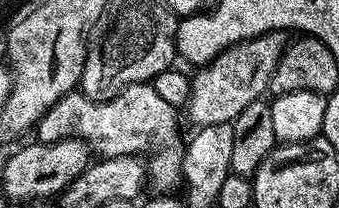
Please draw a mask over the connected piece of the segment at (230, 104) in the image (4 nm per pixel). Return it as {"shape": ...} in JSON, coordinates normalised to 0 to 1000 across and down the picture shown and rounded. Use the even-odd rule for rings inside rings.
{"shape":[[[805,144],[652,240],[605,327],[587,332],[560,380],[560,481],[543,514],[575,611],[687,591],[732,500],[764,486],[794,438],[802,346],[814,346],[847,216],[847,149]]]}

